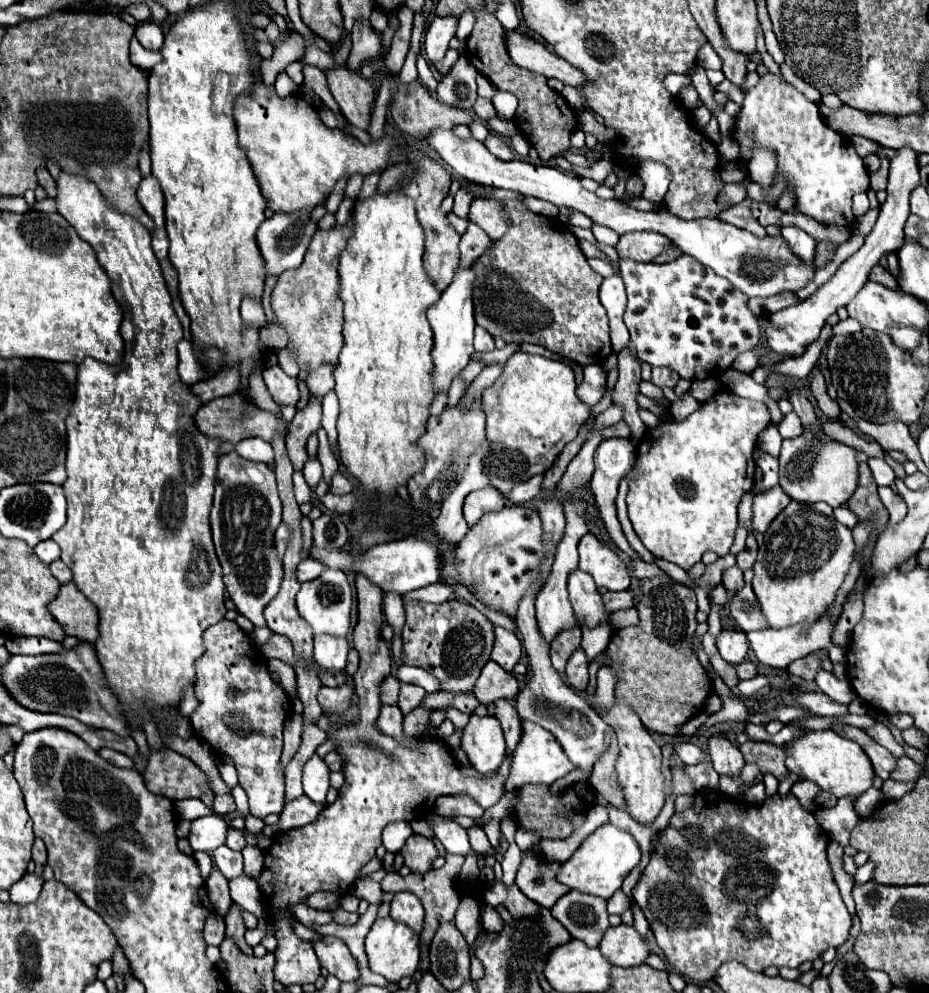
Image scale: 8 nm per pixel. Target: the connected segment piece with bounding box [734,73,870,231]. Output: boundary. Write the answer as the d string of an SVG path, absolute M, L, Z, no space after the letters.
M774 73L762 75L758 85L744 93L744 103L742 103L742 109L736 115L736 123L734 123L734 139L738 143L742 143L744 139L750 139L752 151L758 147L764 147L776 155L778 173L786 181L786 191L792 189L796 195L796 205L794 205L796 213L802 213L818 223L834 225L844 231L850 231L850 225L854 221L852 195L862 193L870 187L868 171L866 171L862 159L858 157L858 153L852 145L852 139L832 131L822 121L822 117L818 113L818 105L812 103L806 95L802 95L796 87L792 87L790 83L786 83L782 77L778 77Z

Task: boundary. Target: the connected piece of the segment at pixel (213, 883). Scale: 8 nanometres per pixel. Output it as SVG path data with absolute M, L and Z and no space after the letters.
M214 867L208 881L206 881L206 889L208 889L208 897L210 897L210 903L214 905L216 913L220 917L226 917L230 905L232 905L232 899L230 899L230 891L228 891L228 881L226 877L222 877L222 873L218 873L218 869Z

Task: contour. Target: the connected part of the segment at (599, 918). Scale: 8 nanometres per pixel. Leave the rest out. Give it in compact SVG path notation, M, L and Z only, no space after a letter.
M570 891L550 911L574 939L584 941L588 947L598 947L610 927L606 901L596 895Z

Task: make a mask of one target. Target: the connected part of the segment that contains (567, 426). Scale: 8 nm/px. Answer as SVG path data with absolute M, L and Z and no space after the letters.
M514 353L504 373L484 391L482 409L486 413L486 437L490 451L484 457L484 469L502 495L538 473L546 473L566 443L574 441L578 429L588 421L592 407L576 395L574 371L542 355Z

